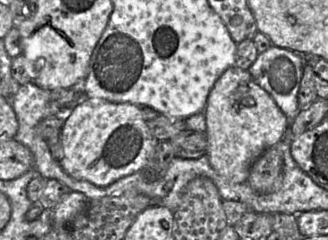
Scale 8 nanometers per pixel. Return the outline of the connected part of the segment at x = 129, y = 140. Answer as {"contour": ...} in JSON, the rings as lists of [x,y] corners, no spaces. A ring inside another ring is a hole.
{"contour":[[[83,99],[64,115],[61,128],[62,169],[77,180],[107,187],[126,176],[140,172],[159,141],[152,135],[140,107]]]}

